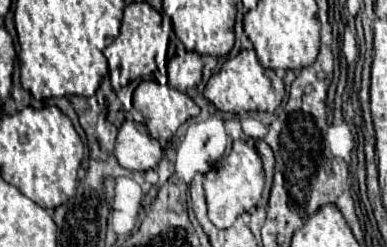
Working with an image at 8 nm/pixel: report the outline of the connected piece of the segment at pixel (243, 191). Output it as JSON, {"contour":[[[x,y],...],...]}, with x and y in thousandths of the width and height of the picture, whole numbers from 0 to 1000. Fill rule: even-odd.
{"contour":[[[607,567],[597,615],[576,632],[571,656],[561,656],[561,672],[550,672],[550,688],[530,704],[530,802],[545,899],[561,923],[592,923],[618,866],[638,858],[674,810],[680,745],[685,745],[685,696],[664,607],[628,567]]]}

